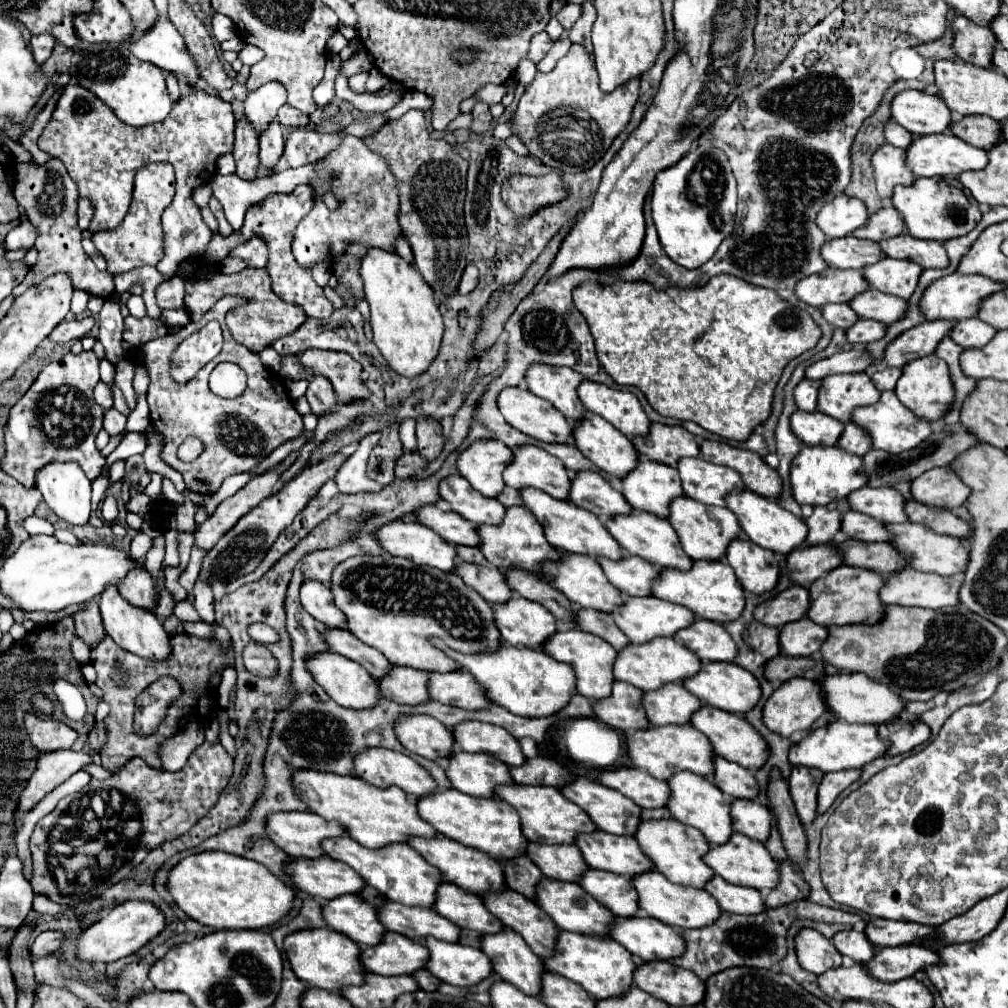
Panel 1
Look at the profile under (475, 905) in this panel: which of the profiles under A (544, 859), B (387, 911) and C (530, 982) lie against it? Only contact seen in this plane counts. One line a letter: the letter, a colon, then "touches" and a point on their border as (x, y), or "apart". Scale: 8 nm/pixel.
A: apart
B: touches (444, 917)
C: touches (493, 933)

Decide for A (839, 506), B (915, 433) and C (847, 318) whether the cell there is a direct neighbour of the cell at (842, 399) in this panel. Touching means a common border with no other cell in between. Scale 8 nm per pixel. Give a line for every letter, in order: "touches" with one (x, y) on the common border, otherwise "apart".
A: apart
B: touches (864, 405)
C: apart

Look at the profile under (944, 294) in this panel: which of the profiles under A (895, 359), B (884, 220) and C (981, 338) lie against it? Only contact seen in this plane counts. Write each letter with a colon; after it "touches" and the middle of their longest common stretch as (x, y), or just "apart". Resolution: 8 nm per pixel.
A: touches (940, 319)
B: apart
C: touches (966, 318)

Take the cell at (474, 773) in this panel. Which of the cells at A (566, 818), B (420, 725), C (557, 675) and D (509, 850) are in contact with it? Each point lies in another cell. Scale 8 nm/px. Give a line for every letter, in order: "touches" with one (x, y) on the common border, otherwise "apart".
A: touches (500, 785)
B: touches (448, 754)
C: apart
D: touches (472, 794)

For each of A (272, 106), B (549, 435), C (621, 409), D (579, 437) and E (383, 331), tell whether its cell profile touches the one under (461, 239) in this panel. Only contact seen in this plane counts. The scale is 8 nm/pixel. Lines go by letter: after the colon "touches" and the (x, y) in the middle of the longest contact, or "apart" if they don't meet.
A: apart
B: apart
C: apart
D: apart
E: touches (425, 280)

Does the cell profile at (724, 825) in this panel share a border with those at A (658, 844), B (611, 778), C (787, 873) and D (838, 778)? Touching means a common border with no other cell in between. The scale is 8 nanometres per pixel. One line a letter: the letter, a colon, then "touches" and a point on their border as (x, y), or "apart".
A: touches (692, 826)
B: touches (669, 793)
C: apart
D: apart

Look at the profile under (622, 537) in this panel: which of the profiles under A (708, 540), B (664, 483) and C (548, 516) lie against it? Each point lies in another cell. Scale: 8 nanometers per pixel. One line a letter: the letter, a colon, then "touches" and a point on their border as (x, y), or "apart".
A: touches (678, 539)
B: touches (649, 512)
C: touches (613, 537)

